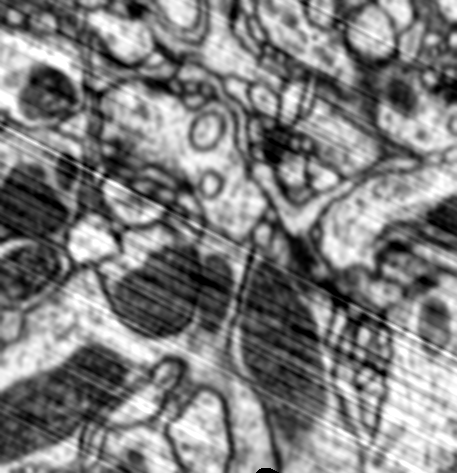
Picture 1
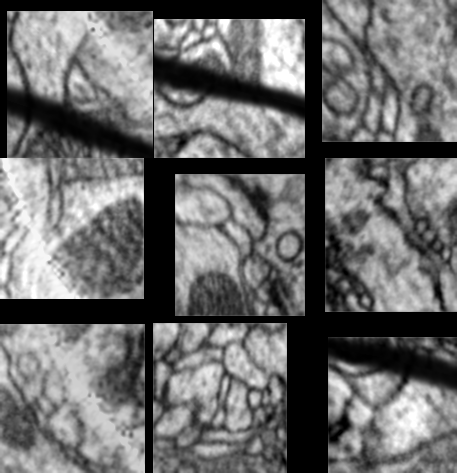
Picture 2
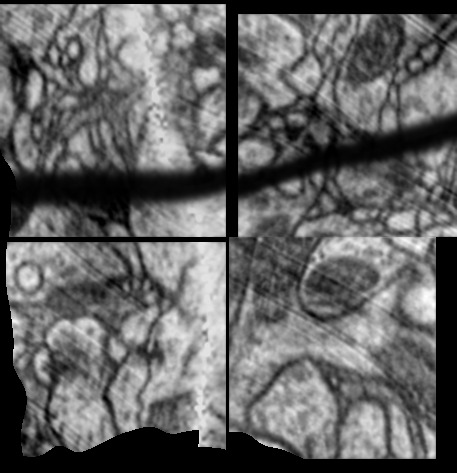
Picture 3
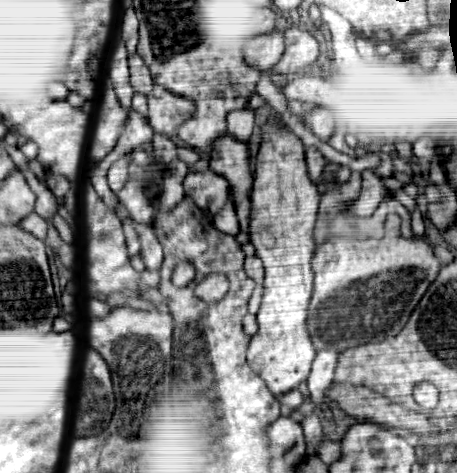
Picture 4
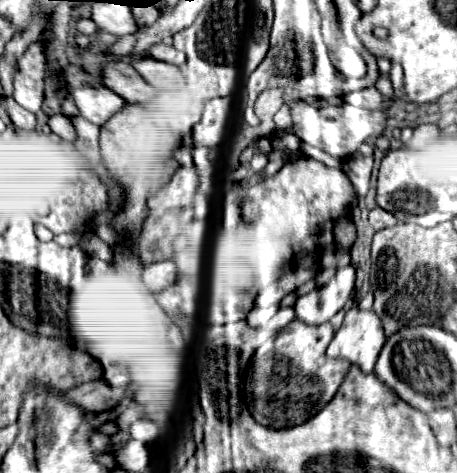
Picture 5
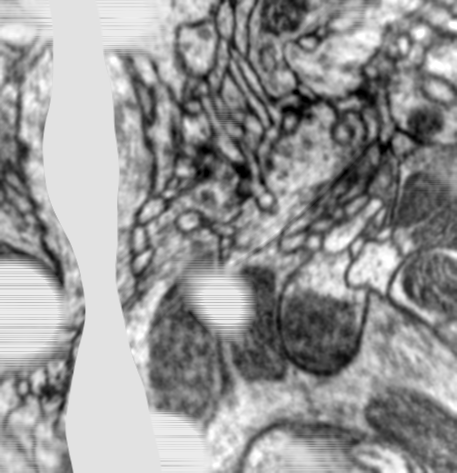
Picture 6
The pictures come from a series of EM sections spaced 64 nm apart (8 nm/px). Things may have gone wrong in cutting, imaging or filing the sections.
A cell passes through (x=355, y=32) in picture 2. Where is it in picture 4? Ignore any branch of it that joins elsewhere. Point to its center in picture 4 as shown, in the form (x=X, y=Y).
(x=118, y=175)

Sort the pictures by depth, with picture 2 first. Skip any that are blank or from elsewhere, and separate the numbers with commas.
2, 3, 4, 6, 5, 1

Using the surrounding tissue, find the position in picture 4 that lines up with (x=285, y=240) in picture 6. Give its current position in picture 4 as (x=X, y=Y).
(x=107, y=309)

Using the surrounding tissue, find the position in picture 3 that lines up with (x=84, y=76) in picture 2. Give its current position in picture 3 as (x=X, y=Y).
(x=129, y=265)

